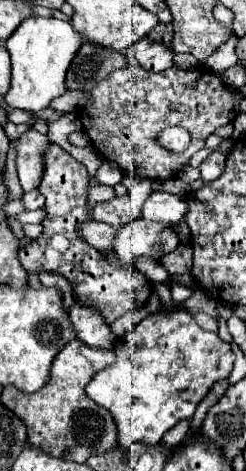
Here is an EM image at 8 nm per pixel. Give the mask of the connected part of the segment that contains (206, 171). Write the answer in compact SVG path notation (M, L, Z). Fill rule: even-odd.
M212 152L212 154L200 164L202 180L204 180L204 182L216 180L216 178L222 174L222 170L224 170L224 162L226 162L226 154L222 154L222 152Z

